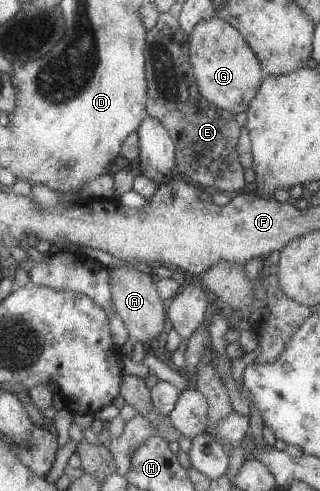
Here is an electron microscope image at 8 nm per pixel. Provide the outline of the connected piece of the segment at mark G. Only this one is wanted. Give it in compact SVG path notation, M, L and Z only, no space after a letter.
M215 16L197 22L191 29L188 36L188 57L200 95L232 115L246 112L249 101L255 96L266 75L239 31Z

